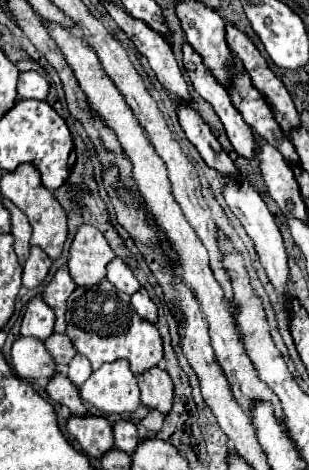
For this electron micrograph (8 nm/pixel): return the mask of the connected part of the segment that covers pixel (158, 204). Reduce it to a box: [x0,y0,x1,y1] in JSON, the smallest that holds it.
[45,23,285,427]

